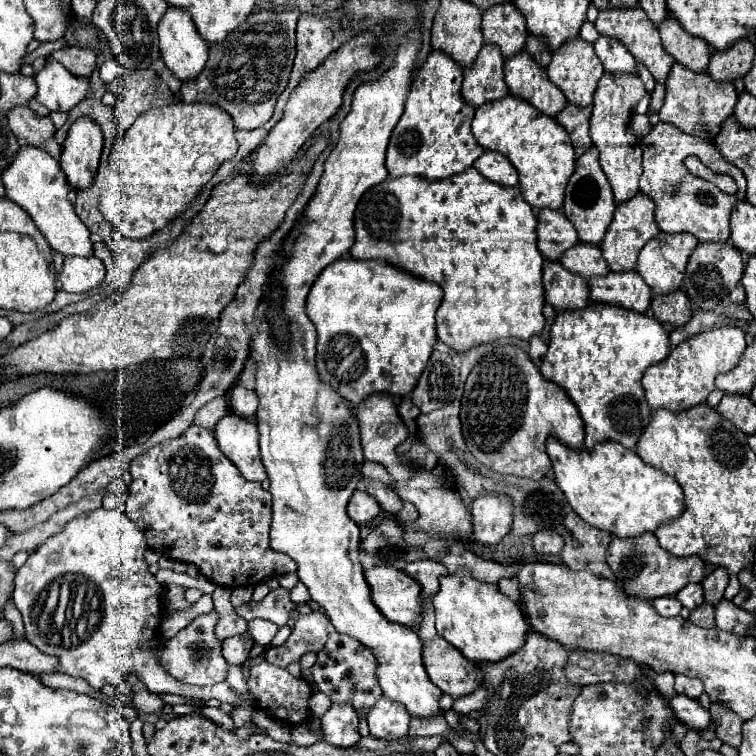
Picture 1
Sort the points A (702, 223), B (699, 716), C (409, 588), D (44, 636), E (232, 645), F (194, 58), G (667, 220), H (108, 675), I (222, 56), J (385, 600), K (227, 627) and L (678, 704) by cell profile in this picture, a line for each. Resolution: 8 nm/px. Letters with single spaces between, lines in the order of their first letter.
A G
B L
C J
D H
E
F
I
K

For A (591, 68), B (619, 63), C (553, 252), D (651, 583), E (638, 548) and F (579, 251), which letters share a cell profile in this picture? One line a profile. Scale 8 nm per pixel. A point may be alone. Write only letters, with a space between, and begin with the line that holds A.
A
B
C
D E
F

